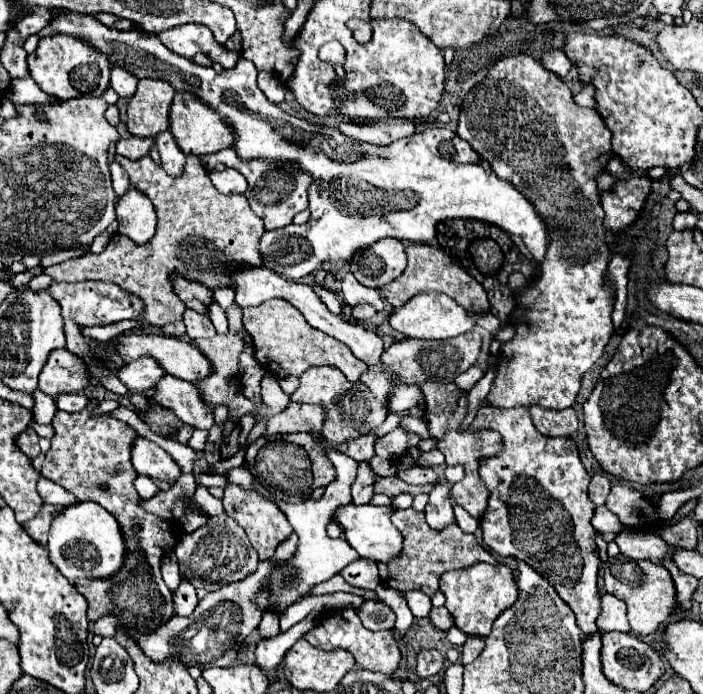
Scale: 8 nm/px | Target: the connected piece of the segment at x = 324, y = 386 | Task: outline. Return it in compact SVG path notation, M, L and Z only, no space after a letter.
M314 366L300 376L300 386L292 394L294 402L318 404L324 408L324 426L322 434L332 444L344 444L360 436L372 434L378 426L384 424L384 408L374 400L370 390L362 382L348 382L344 374L334 366Z

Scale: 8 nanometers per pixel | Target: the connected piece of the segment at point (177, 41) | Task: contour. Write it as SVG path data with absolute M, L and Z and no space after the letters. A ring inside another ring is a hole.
M198 24L180 26L180 28L160 32L158 38L168 50L172 50L172 52L176 52L180 56L192 58L194 54L204 52L214 62L222 64L226 70L232 70L236 66L238 56L240 56L240 54L236 54L232 50L220 48L220 44L216 44L216 40L212 40L212 32L208 28L204 28L204 26L198 26Z

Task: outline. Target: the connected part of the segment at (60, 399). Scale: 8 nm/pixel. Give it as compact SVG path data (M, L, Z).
M60 394L56 396L56 408L68 410L68 412L80 412L88 398L84 394Z

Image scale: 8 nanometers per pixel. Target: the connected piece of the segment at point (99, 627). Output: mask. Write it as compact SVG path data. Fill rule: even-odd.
M106 616L106 618L100 618L94 622L94 634L102 636L102 638L113 638L116 630L118 630L118 626L116 626L116 620L112 620L112 616L110 618Z

